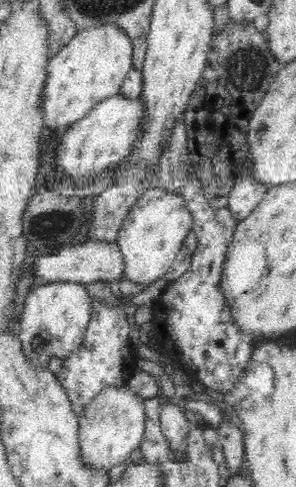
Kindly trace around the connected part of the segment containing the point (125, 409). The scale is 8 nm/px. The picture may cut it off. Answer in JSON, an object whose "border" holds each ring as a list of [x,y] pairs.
{"border":[[[128,383],[103,387],[81,416],[81,435],[85,460],[97,468],[121,464],[135,449],[141,447],[147,427],[147,398],[131,389]]]}

